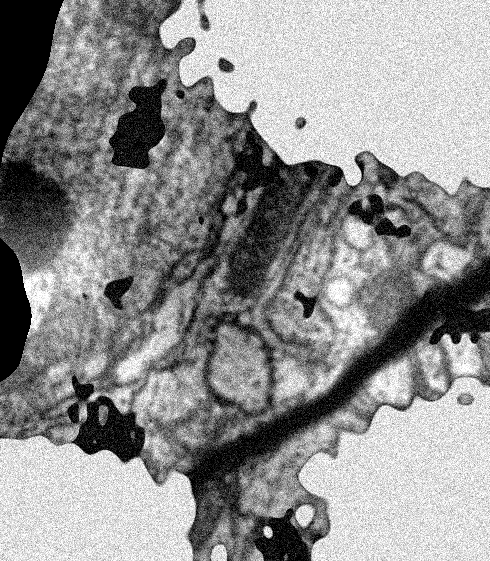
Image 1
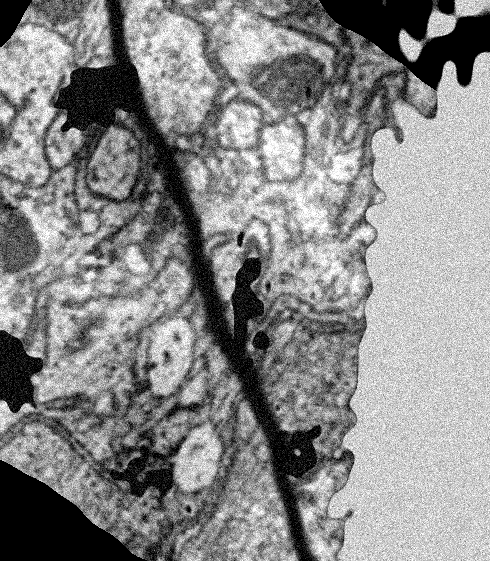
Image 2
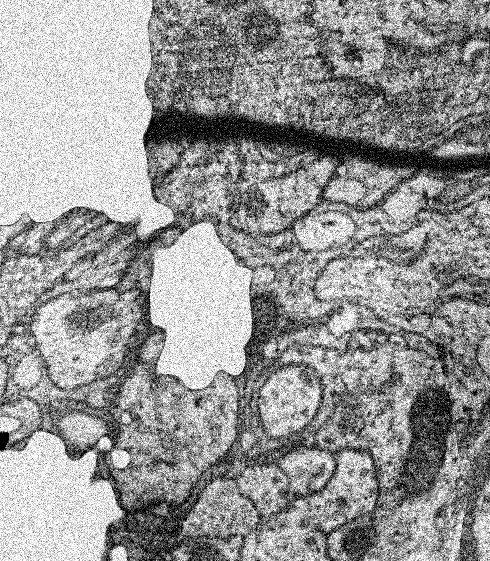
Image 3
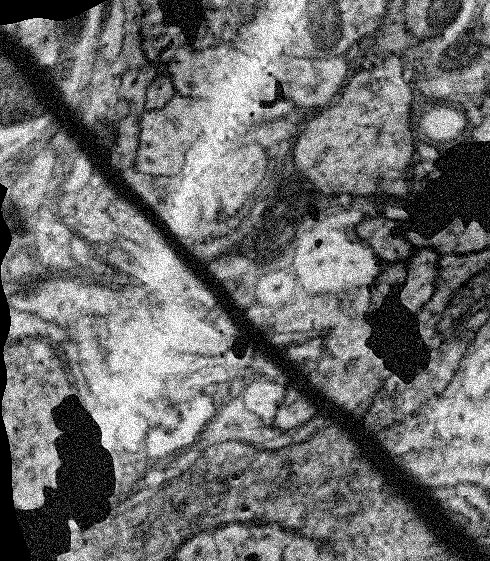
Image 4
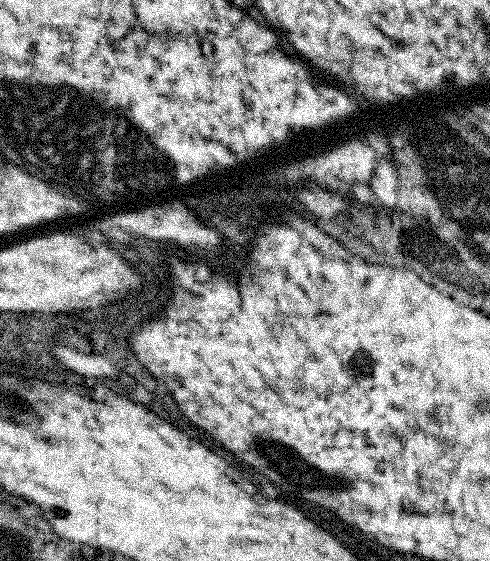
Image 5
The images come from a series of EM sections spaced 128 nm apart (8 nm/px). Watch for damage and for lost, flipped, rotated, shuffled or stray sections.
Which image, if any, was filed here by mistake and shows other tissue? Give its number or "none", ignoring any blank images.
5

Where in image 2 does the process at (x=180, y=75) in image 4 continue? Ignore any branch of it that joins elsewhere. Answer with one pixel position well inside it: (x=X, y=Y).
(x=29, y=63)

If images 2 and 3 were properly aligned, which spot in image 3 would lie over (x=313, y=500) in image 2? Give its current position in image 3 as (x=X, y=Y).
(x=409, y=10)

